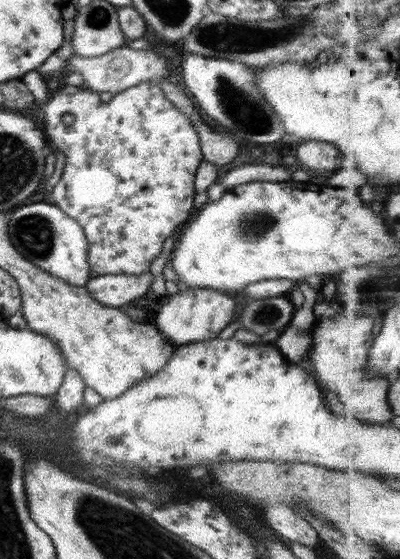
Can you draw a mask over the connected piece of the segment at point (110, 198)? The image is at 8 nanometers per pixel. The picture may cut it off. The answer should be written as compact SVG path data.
M29 71L24 74L21 80L27 86L27 89L31 91L31 94L35 96L35 102L45 102L43 106L43 124L42 130L47 136L47 141L54 148L54 151L61 152L65 156L65 167L63 167L63 174L59 182L53 187L53 191L49 195L48 201L53 205L57 206L63 210L67 216L74 218L79 222L79 226L83 228L85 232L85 238L87 238L87 262L91 266L93 272L97 272L99 275L105 274L131 274L131 276L141 276L145 272L150 272L149 267L151 262L161 254L161 248L163 242L172 236L175 232L175 228L178 228L181 222L189 220L191 216L191 210L195 207L195 173L197 173L197 167L203 159L203 155L200 148L199 134L195 130L195 126L189 122L189 118L175 106L160 90L160 86L155 84L155 82L142 82L142 84L131 86L123 92L115 93L109 102L105 103L100 101L99 95L95 94L95 91L89 90L79 90L75 94L66 94L62 91L59 94L59 90L51 96L51 93L47 91L47 79L44 76L37 75L34 71Z

